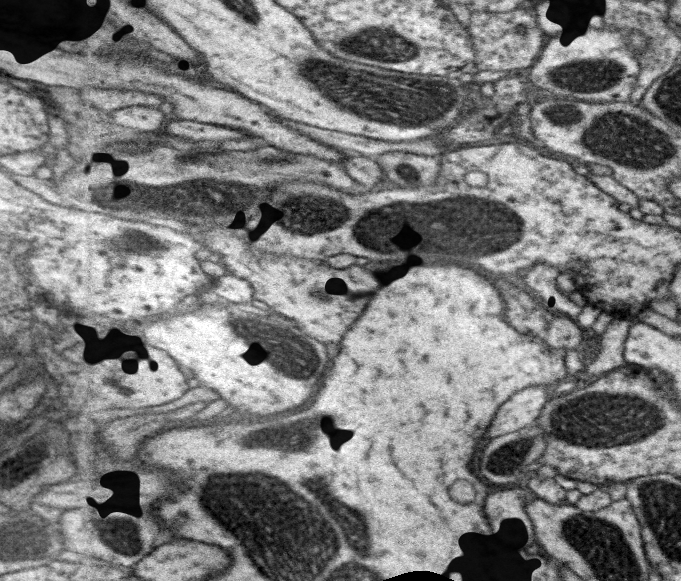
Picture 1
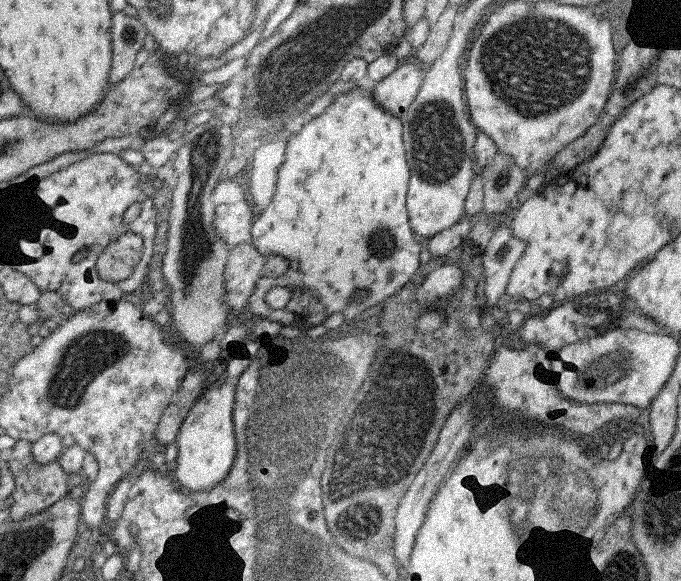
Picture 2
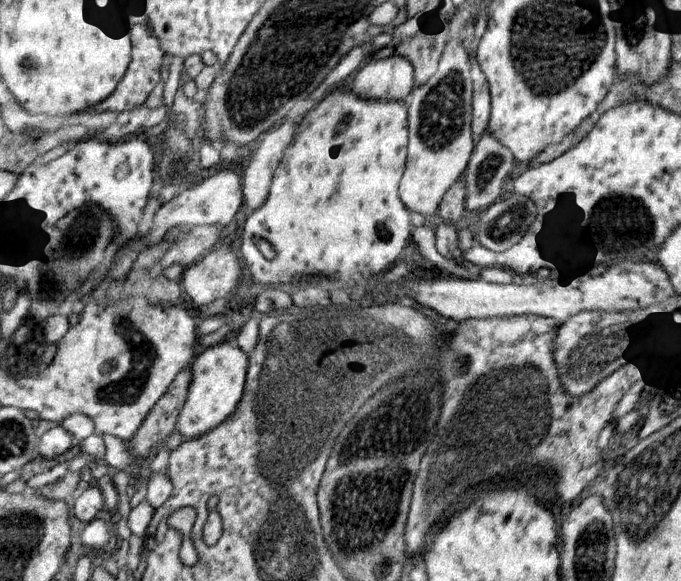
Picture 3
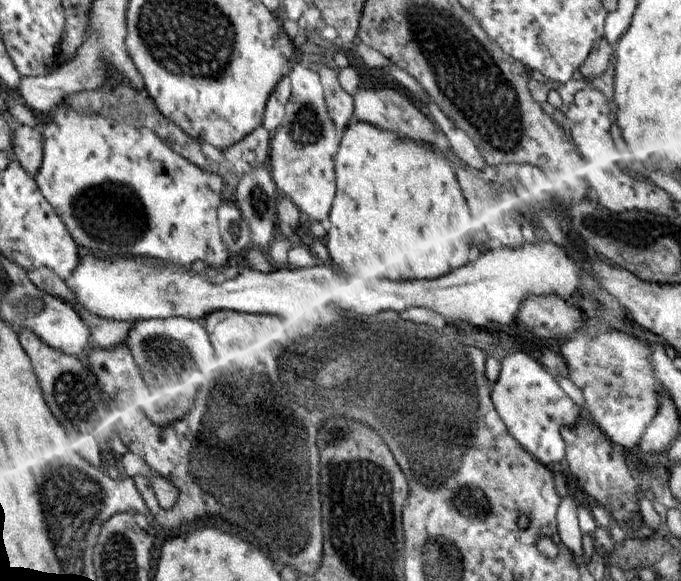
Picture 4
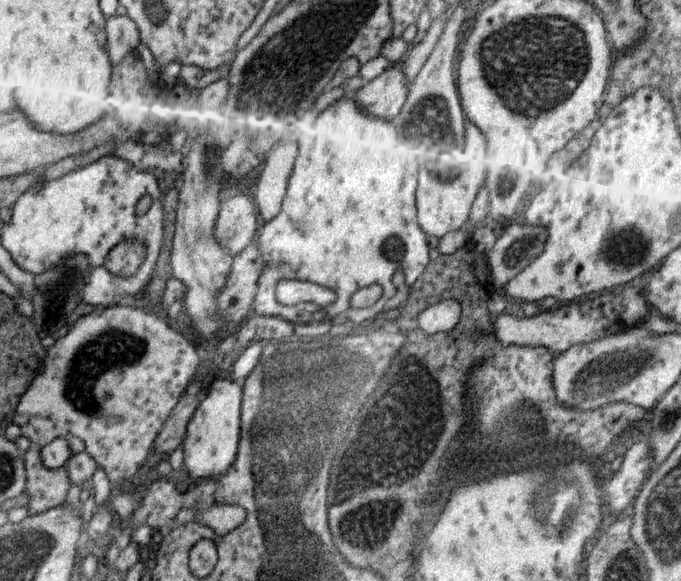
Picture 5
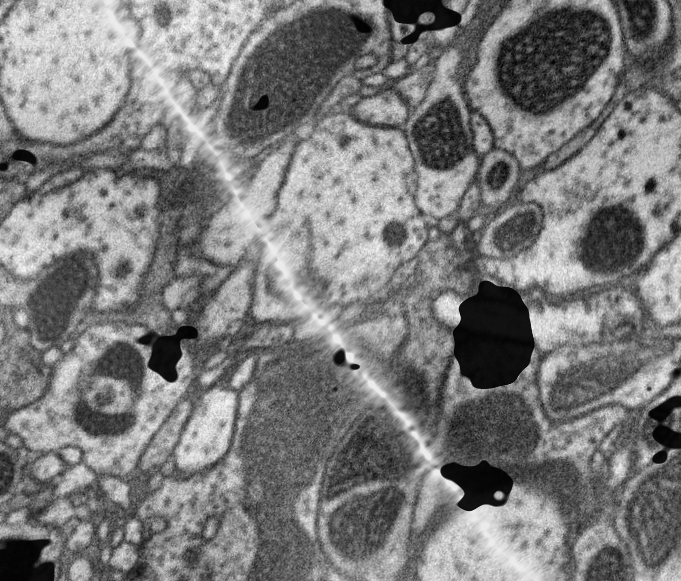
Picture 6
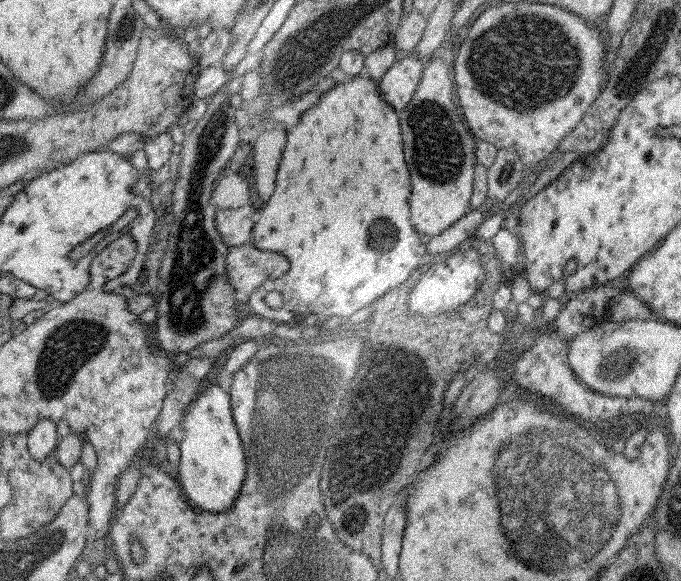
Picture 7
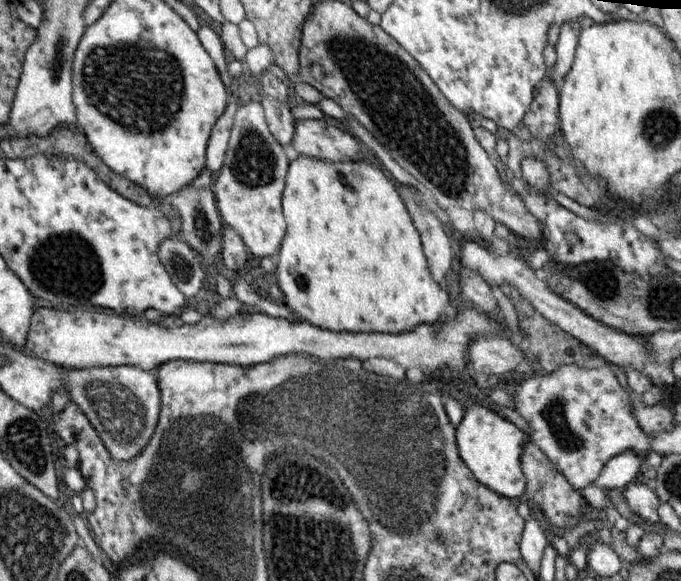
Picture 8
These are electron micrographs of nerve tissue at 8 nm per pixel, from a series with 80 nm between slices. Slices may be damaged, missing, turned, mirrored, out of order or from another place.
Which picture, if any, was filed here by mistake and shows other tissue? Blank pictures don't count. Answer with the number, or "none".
1

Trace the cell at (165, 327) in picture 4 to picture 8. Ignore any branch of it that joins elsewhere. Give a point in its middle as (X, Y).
(124, 403)

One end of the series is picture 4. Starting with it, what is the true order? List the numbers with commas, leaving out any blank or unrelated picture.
4, 8, 3, 6, 5, 2, 7

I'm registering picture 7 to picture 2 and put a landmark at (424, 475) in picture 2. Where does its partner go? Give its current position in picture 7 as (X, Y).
(417, 473)

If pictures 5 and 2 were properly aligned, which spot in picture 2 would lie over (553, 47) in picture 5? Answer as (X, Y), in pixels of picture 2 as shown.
(561, 48)

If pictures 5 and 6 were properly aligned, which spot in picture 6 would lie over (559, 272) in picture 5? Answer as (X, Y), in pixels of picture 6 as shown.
(548, 265)

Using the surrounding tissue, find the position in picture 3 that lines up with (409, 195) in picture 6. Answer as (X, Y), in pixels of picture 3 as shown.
(395, 185)

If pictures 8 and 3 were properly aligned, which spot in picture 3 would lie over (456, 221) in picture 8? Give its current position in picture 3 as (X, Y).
(237, 159)

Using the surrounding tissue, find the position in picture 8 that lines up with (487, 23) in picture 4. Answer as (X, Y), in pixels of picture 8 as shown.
(426, 69)

